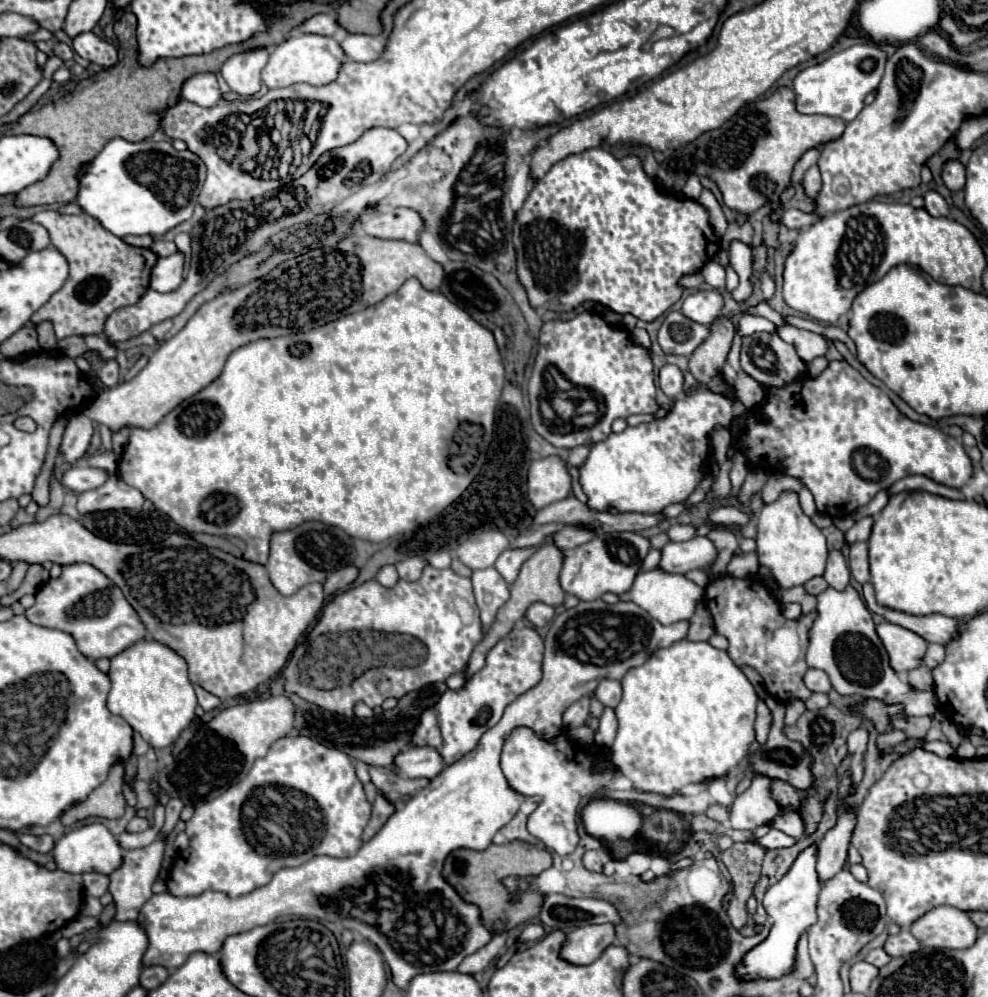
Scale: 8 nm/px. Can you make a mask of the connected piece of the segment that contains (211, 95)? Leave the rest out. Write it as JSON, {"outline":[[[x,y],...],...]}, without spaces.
{"outline":[[[198,73],[198,75],[192,75],[190,79],[184,81],[180,95],[184,99],[192,101],[192,103],[202,105],[202,107],[212,107],[222,97],[214,73]]]}

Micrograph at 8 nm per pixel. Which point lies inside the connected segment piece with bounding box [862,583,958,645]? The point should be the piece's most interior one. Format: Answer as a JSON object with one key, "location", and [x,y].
{"location":[936,628]}

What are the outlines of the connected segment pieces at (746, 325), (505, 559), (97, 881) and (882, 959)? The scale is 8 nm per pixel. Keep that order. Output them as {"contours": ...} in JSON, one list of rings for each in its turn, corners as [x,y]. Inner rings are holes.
{"contours":[[[[742,315],[740,323],[738,323],[738,335],[746,337],[746,335],[752,335],[756,331],[770,331],[770,333],[774,333],[774,323],[770,323],[768,319],[762,319],[762,317]]],[[[506,549],[506,551],[498,557],[498,561],[496,561],[494,567],[496,567],[498,573],[504,577],[506,583],[514,583],[516,575],[518,575],[518,571],[520,571],[520,567],[522,567],[522,563],[524,563],[532,553],[534,553],[534,549]]],[[[84,873],[82,875],[84,893],[90,897],[102,897],[108,891],[108,877],[102,873]]],[[[872,949],[872,951],[864,957],[864,961],[872,963],[872,965],[876,965],[876,967],[884,967],[886,963],[892,961],[892,957],[890,957],[884,949]]]]}

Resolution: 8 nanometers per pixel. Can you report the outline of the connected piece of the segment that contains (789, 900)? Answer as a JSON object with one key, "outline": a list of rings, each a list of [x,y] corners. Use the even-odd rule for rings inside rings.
{"outline":[[[812,843],[796,857],[790,871],[766,891],[762,903],[772,919],[772,929],[764,943],[760,943],[750,953],[746,953],[746,959],[742,959],[742,967],[738,967],[740,977],[774,979],[774,977],[782,977],[784,973],[792,969],[798,937],[812,923],[816,923],[816,903],[818,903],[818,893],[822,889],[822,881],[818,877],[816,863],[818,863],[818,847],[816,843]]]}

